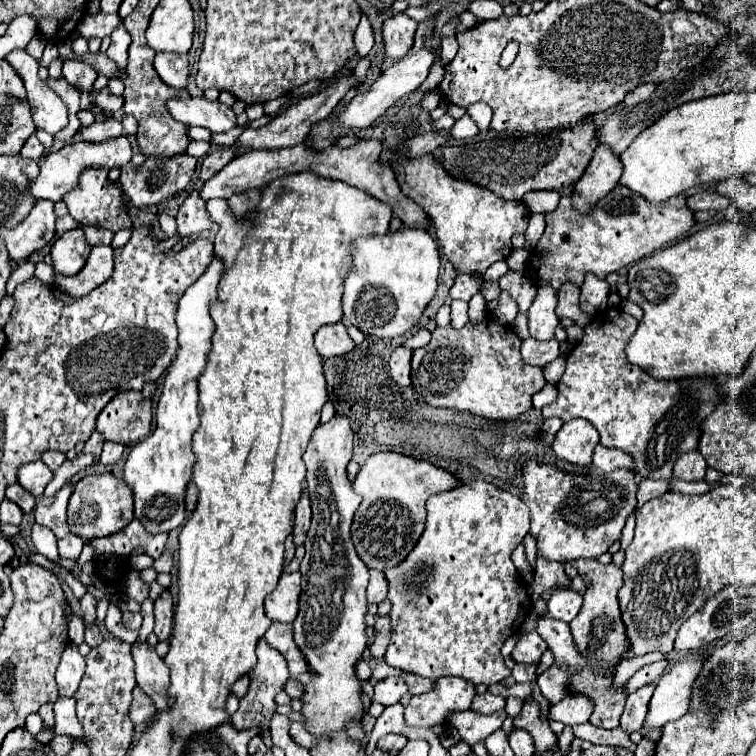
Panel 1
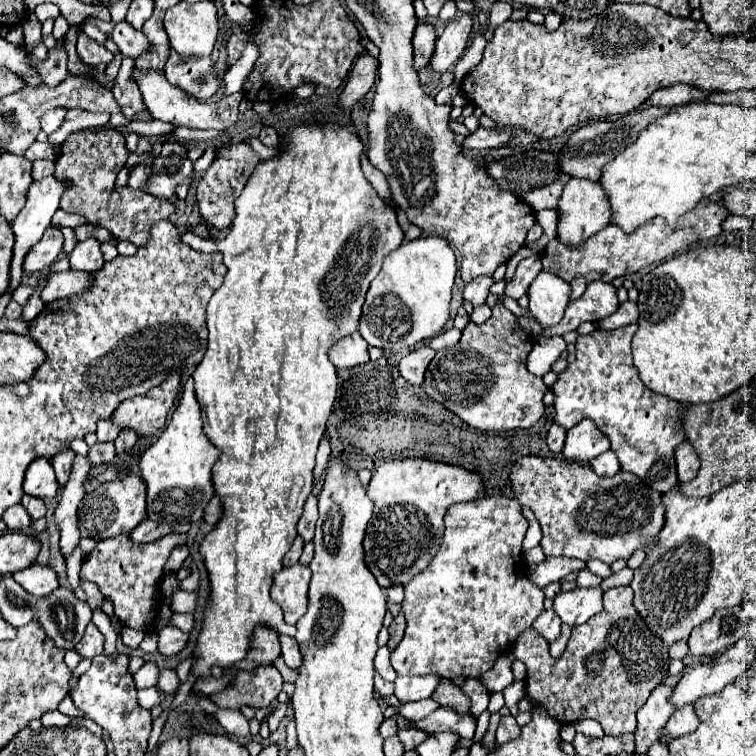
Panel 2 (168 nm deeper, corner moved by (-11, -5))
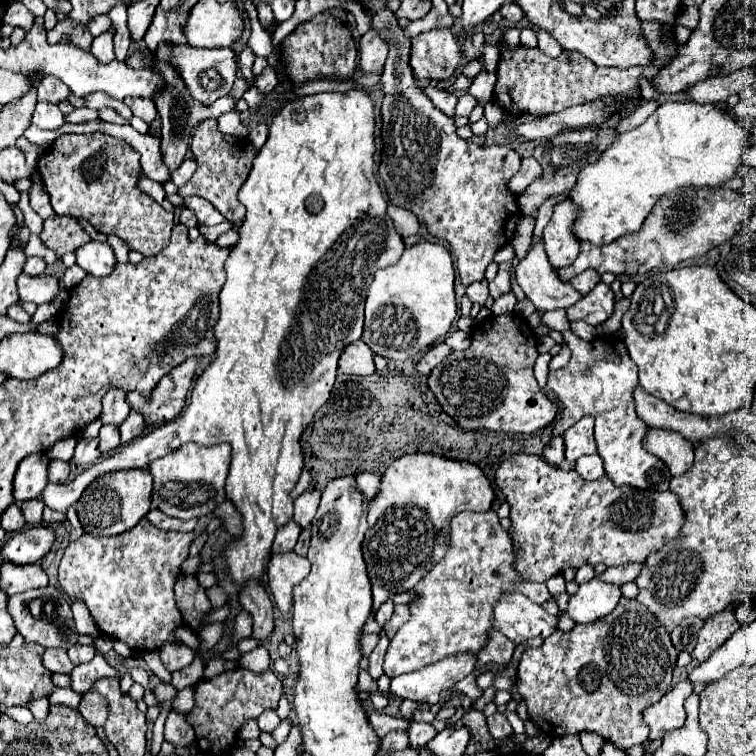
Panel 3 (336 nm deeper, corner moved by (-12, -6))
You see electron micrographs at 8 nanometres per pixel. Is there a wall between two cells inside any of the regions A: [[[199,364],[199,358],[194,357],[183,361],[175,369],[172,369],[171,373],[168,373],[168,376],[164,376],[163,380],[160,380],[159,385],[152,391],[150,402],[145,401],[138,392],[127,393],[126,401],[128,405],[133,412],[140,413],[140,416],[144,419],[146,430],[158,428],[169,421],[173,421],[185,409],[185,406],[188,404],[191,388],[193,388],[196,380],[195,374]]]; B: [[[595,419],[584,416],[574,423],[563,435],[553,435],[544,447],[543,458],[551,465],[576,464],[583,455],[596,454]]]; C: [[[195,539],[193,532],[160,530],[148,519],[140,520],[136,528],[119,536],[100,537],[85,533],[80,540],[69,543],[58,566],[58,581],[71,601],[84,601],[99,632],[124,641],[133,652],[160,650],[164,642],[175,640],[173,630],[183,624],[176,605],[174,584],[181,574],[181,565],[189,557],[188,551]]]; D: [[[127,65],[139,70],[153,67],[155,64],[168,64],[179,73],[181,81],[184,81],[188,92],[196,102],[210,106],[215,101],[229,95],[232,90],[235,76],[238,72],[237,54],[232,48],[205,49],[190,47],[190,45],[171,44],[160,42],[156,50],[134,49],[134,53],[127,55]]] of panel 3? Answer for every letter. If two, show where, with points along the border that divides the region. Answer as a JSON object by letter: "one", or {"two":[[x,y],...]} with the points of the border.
{"A":"one","B":{"two":[[562,435],[564,449],[565,462]]},"C":"one","D":"one"}

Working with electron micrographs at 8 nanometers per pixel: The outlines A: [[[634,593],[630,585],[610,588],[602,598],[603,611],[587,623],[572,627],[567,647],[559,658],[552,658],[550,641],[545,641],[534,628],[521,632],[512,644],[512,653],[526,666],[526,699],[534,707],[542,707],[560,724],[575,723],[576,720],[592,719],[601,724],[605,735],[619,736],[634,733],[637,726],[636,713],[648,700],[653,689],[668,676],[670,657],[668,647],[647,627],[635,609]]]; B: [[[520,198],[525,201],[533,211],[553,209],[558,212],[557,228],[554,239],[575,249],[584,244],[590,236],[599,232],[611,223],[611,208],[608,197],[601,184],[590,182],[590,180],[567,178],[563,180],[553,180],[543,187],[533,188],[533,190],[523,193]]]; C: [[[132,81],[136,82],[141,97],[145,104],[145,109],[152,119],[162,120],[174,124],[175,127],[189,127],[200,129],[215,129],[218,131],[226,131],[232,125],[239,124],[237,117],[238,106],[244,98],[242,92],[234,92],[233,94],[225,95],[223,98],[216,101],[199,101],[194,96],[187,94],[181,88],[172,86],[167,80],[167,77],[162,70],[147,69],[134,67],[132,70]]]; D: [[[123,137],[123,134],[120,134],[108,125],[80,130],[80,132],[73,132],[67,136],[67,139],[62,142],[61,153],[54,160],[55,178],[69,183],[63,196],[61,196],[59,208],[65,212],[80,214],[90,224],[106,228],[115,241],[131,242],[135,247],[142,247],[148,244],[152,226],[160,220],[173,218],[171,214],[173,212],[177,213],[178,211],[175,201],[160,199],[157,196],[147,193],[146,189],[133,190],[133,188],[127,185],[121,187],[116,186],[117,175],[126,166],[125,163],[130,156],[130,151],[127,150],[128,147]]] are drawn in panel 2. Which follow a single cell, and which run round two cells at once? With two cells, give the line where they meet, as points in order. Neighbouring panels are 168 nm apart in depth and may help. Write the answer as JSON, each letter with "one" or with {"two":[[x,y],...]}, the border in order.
{"A":"one","B":{"two":[[565,180],[560,195],[556,209]]},"C":"one","D":"one"}

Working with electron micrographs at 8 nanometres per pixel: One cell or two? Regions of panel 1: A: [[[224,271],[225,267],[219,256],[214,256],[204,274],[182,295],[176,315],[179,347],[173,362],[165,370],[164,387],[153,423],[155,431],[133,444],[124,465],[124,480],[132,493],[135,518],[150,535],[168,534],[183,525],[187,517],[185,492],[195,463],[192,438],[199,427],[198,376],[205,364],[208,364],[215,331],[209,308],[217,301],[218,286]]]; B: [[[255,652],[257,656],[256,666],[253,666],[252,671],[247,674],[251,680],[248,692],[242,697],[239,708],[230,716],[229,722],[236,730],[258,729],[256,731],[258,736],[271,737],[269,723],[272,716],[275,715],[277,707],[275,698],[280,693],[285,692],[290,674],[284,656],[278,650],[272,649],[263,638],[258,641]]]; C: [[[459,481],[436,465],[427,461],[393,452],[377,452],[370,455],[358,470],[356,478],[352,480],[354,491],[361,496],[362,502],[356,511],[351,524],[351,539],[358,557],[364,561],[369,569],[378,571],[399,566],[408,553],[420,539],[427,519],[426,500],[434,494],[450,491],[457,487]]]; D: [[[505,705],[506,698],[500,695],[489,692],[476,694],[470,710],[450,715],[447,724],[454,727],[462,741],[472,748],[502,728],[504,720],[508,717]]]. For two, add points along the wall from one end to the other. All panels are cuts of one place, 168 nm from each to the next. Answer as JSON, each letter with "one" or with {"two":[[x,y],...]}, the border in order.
{"A":"one","B":"one","C":"one","D":{"two":[[504,709],[502,708],[488,714],[470,710]]}}

